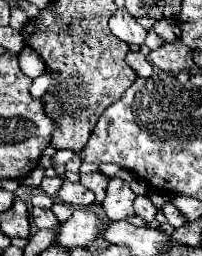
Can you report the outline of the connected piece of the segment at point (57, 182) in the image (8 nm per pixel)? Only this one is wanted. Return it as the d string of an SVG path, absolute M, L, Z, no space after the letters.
M44 177L42 183L40 183L40 189L42 189L46 195L54 197L56 191L60 189L60 185L62 185L62 179L60 179L60 177Z

